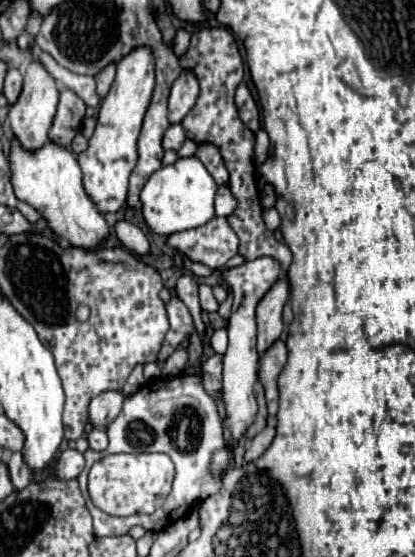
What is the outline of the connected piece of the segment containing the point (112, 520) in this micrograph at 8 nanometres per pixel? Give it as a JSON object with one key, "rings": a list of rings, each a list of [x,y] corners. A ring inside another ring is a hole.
{"rings":[[[183,373],[173,379],[161,379],[155,383],[145,383],[135,395],[127,397],[123,403],[121,413],[117,419],[107,427],[109,447],[105,449],[107,455],[111,453],[165,453],[175,463],[175,481],[173,491],[169,493],[167,501],[151,515],[129,515],[129,517],[113,517],[97,509],[89,495],[87,495],[87,473],[95,461],[105,457],[105,453],[85,451],[85,469],[77,477],[81,485],[81,493],[87,501],[87,509],[93,517],[95,535],[125,535],[133,525],[141,525],[147,531],[161,531],[175,523],[183,515],[187,515],[197,503],[207,499],[209,495],[217,493],[221,483],[211,479],[207,467],[211,461],[211,453],[225,445],[221,417],[217,413],[217,405],[213,397],[205,391],[201,383],[201,375],[197,373]],[[163,401],[169,401],[163,405]],[[169,405],[169,407],[167,407]]]}

